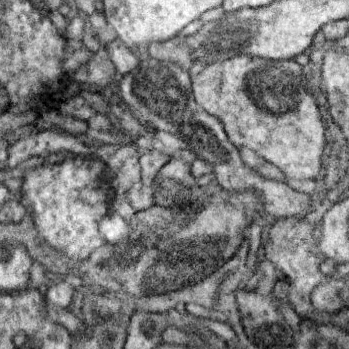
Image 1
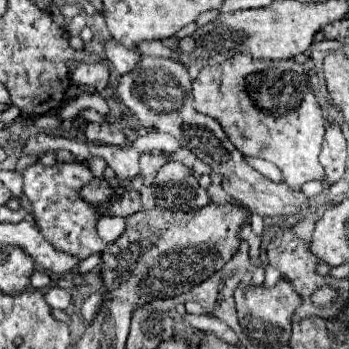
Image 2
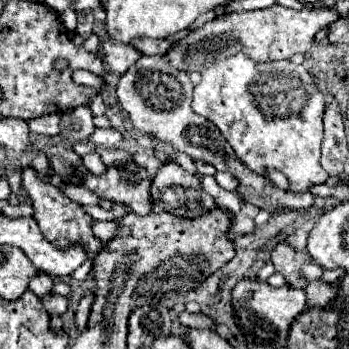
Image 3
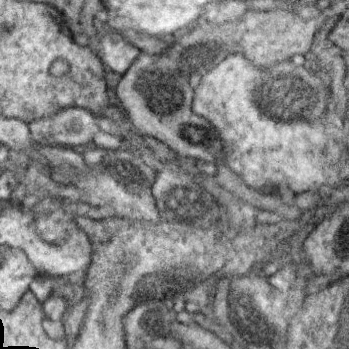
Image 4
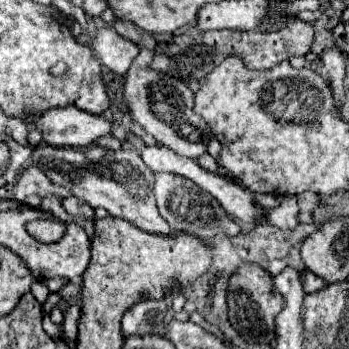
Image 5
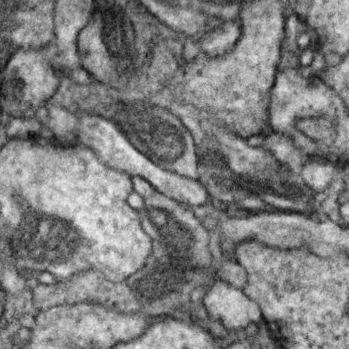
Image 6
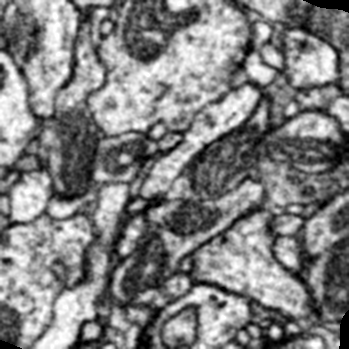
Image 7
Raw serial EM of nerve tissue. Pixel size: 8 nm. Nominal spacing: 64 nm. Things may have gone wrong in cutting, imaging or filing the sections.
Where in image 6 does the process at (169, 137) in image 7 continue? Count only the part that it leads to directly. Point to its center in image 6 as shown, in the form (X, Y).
(144, 188)

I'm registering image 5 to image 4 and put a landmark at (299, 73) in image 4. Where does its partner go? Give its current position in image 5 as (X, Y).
(299, 73)

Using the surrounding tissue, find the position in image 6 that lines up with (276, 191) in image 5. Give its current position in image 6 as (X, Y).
(74, 151)

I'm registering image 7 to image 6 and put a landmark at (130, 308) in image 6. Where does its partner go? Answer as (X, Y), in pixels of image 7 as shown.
(57, 98)

